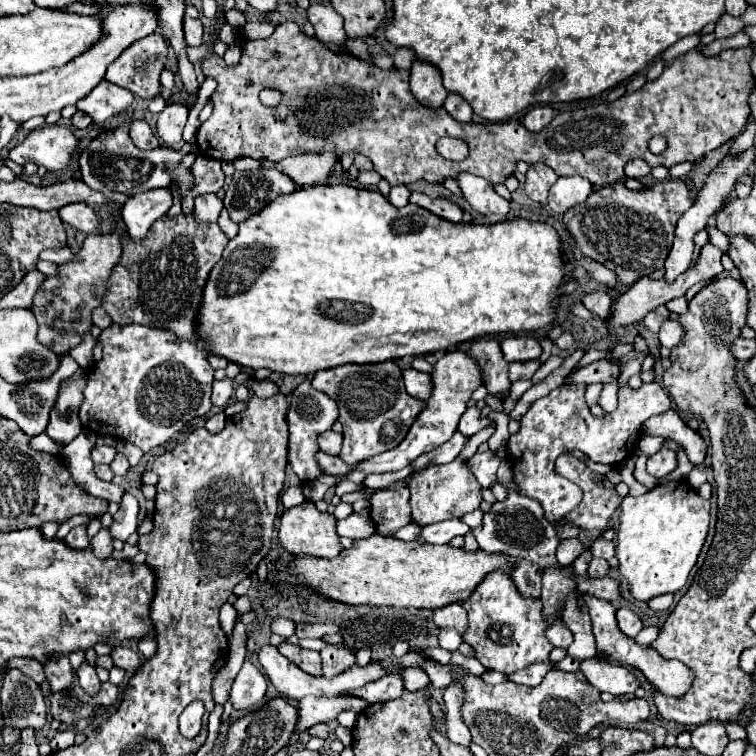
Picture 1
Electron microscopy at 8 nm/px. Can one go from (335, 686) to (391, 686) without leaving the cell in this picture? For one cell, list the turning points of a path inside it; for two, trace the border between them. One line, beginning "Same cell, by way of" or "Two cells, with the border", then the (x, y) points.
Two cells, with the border (344, 695), (344, 693), (348, 693), (351, 690), (362, 688), (363, 686), (369, 684), (369, 682), (378, 681), (379, 678), (384, 678), (387, 675)

